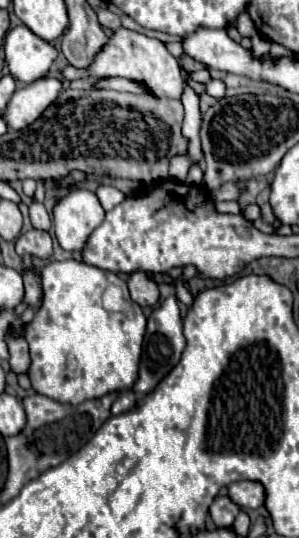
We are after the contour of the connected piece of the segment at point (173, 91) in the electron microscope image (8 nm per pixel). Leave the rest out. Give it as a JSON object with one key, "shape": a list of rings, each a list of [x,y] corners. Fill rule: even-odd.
{"shape":[[[120,27],[110,37],[110,41],[104,45],[104,49],[98,53],[96,61],[88,69],[78,71],[72,65],[64,69],[64,79],[76,81],[84,77],[126,77],[126,79],[146,85],[148,91],[154,93],[156,97],[170,97],[170,99],[180,99],[182,89],[184,89],[182,69],[178,67],[178,61],[168,53],[164,43],[154,37],[148,37],[144,33],[130,31],[124,27]]]}

